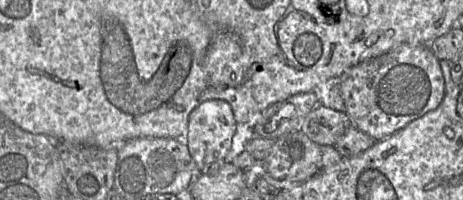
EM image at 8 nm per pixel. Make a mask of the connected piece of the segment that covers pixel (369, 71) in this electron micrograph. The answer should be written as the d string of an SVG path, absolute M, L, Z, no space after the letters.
M402 44L349 68L336 80L351 124L380 141L436 109L446 86L439 59L426 44Z

